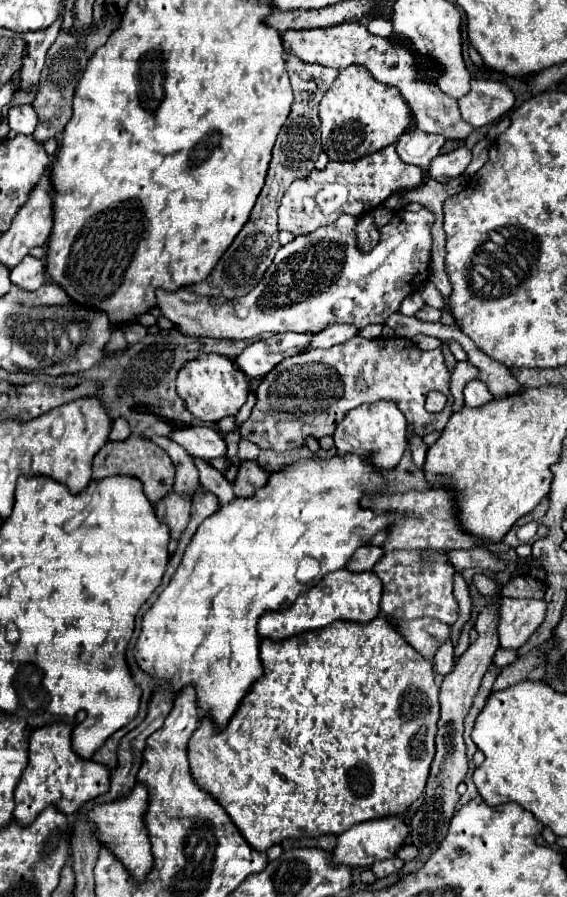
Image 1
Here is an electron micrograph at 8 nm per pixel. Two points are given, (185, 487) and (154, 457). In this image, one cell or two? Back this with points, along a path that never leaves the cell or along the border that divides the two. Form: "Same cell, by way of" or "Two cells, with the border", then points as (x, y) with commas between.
Two cells, with the border (154, 443), (162, 448), (162, 450), (165, 450), (174, 463), (176, 475), (173, 491)

